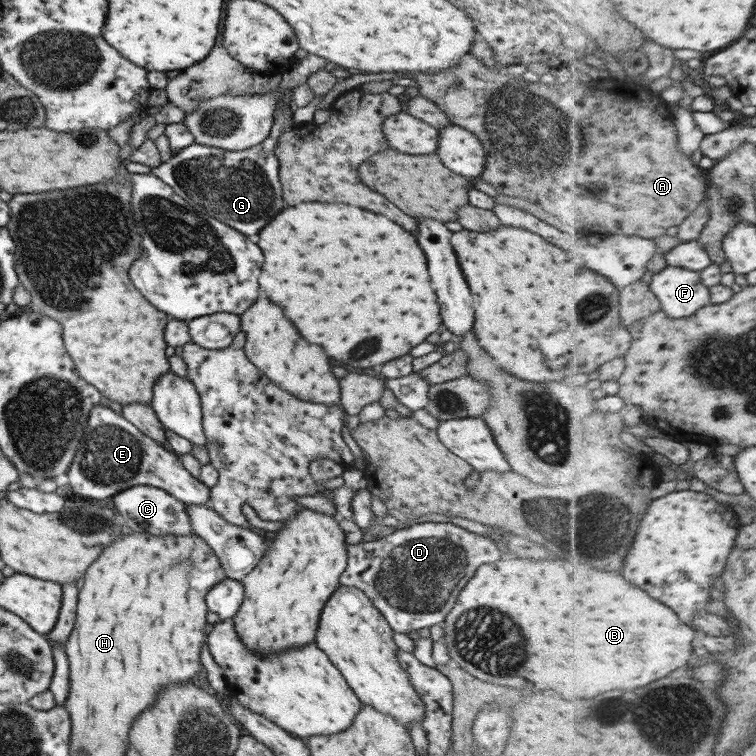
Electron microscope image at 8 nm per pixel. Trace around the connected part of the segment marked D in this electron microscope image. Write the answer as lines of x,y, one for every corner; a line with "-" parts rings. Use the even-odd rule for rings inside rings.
451,522
414,523
382,539
347,544
347,553
348,568
339,584
365,592
392,630
407,634
444,621
478,566
502,556
497,535
478,535

